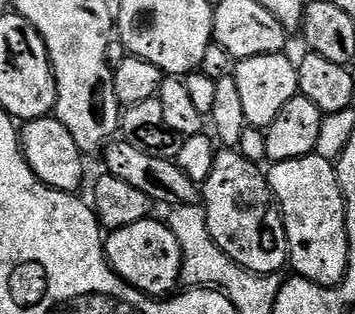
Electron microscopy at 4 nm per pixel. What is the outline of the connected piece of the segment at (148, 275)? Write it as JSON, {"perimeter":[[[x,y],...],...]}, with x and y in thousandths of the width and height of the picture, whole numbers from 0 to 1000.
{"perimeter":[[[423,694],[403,707],[369,707],[369,720],[315,729],[313,745],[293,755],[293,768],[296,822],[304,828],[310,854],[363,914],[386,917],[408,939],[434,949],[465,949],[501,927],[499,901],[507,908],[515,892],[510,876],[510,787],[493,758],[493,745],[482,745],[473,710],[454,704],[451,713],[439,694]]]}

